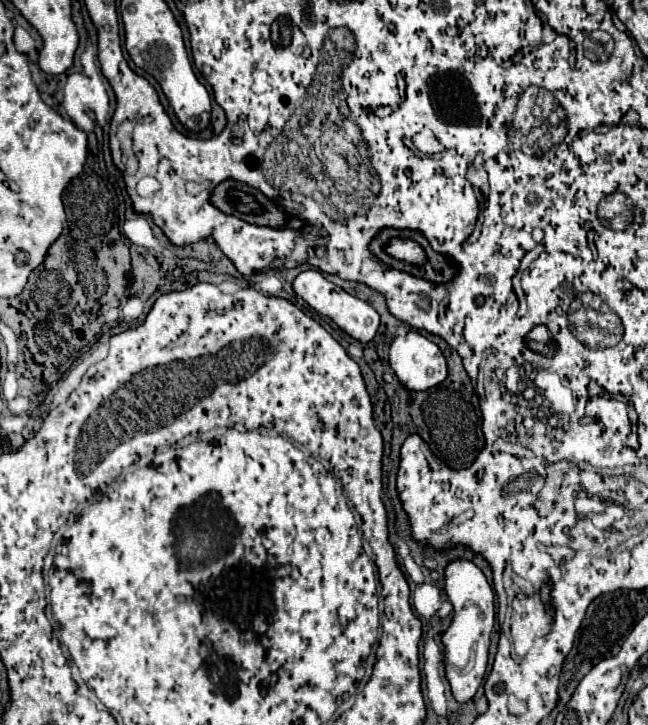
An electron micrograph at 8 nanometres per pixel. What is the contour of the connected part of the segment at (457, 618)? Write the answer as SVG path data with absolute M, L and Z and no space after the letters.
M453 561L445 569L445 593L455 607L455 615L451 625L441 637L445 649L445 679L449 681L453 697L463 703L469 701L479 685L483 683L483 675L487 671L487 655L489 655L489 639L495 623L495 593L487 583L485 575L471 561Z

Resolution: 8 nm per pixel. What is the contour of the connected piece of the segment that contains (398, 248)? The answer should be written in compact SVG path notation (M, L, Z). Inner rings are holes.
M401 237L391 239L391 243L387 245L387 251L389 251L393 257L397 257L397 259L403 259L403 261L415 263L415 265L421 265L421 263L427 259L425 251L423 251L417 243L413 243L413 241L409 241L409 239L401 239Z

